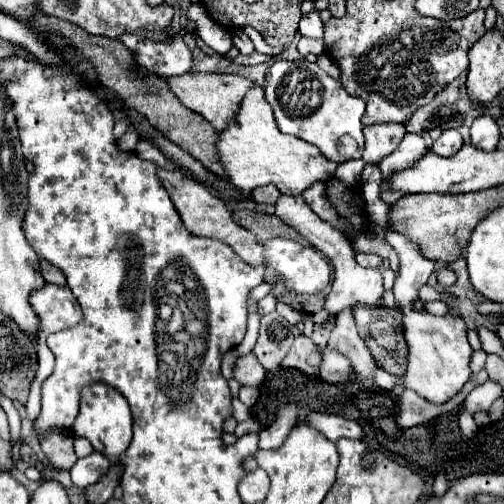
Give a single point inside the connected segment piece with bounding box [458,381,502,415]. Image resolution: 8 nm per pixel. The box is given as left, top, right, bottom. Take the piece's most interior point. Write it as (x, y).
(481, 398)

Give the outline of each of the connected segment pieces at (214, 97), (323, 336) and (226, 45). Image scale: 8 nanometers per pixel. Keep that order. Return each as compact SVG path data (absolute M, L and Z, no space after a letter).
M184 73L180 77L166 77L164 79L168 83L168 87L172 89L172 93L194 113L202 115L206 121L210 121L210 125L220 131L224 129L224 125L236 115L240 97L244 97L246 89L252 87L252 81L234 73Z
M332 321L328 323L316 323L314 325L314 331L312 331L312 341L320 347L324 347L328 343L328 335L332 331Z
M192 5L188 9L188 19L196 21L196 31L198 31L198 37L208 45L212 47L216 53L220 55L228 55L228 51L232 49L232 39L230 39L230 33L218 25L210 15L206 15L206 9L202 5Z

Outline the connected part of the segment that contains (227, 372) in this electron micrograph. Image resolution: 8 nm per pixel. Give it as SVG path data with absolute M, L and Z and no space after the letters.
M236 349L234 350L234 353L231 351L231 353L229 352L225 354L224 357L222 358L221 374L226 380L230 380L233 378L232 370L234 363L237 359L237 356L235 356L235 351Z

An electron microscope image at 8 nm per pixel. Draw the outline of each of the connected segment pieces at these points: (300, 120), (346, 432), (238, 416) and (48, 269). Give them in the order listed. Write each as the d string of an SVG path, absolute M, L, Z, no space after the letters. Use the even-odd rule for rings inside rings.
M306 59L276 61L266 73L264 93L282 133L300 137L316 145L322 155L334 163L362 157L364 135L360 119L364 115L364 101L350 97L344 91L342 83L318 69L316 63L310 63ZM346 135L350 139L342 139Z
M308 413L306 417L330 441L338 441L342 437L348 437L348 439L364 439L364 431L362 431L362 427L356 421L344 419L340 415L326 415L326 413Z
M232 397L232 417L238 423L242 423L242 421L246 421L250 417L250 409L244 403L240 403L238 397Z
M42 261L40 267L42 267L42 273L44 273L46 283L58 285L58 287L66 287L66 277L64 277L64 273L58 267L52 267L48 261Z

